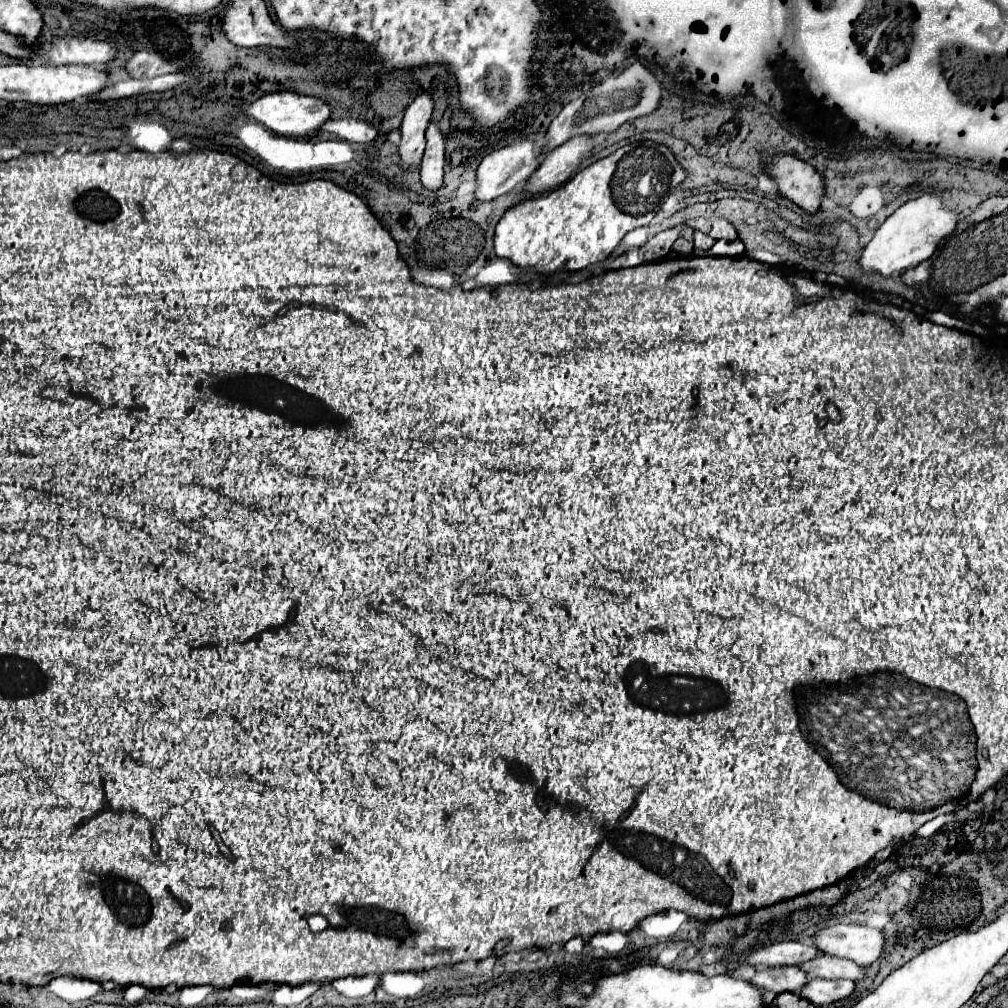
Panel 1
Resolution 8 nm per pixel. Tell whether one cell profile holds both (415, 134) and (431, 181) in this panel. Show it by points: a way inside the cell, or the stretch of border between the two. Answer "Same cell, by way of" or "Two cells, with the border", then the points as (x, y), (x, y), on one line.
Two cells, with the border (421, 162), (426, 147), (426, 130), (429, 126), (429, 123), (432, 122), (432, 120), (434, 119)

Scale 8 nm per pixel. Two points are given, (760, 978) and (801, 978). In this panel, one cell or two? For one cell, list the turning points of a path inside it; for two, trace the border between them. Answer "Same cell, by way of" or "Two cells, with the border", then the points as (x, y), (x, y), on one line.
Same cell, by way of (781, 985)

